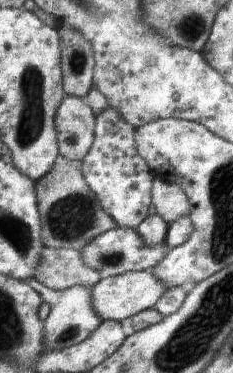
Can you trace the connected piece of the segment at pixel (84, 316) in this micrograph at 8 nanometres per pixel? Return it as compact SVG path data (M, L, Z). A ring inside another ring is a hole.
M33 278L26 279L26 282L40 293L43 301L49 303L51 308L48 317L44 319L44 347L47 350L60 352L87 340L102 322L92 306L92 288L73 286L66 290L50 290Z

